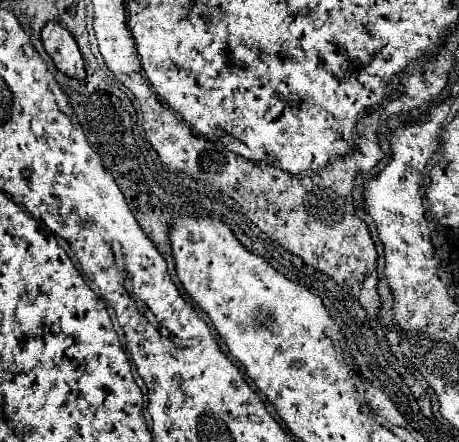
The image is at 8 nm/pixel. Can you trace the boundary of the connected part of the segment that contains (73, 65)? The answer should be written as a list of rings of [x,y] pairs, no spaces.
[[[49,22],[41,30],[41,42],[55,62],[55,66],[71,76],[71,78],[85,78],[85,66],[83,66],[83,56],[79,52],[79,46],[71,32],[61,24],[61,22]]]

